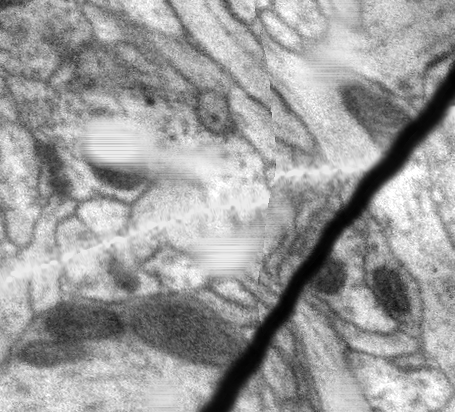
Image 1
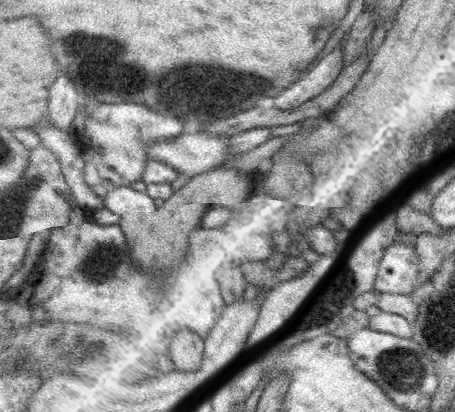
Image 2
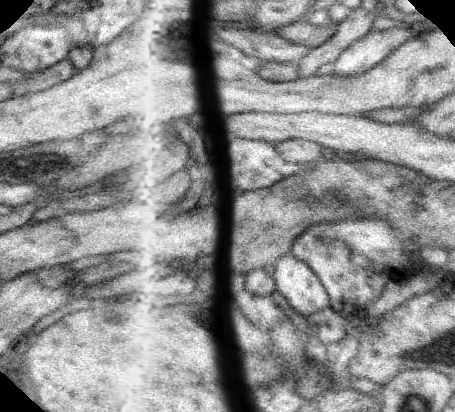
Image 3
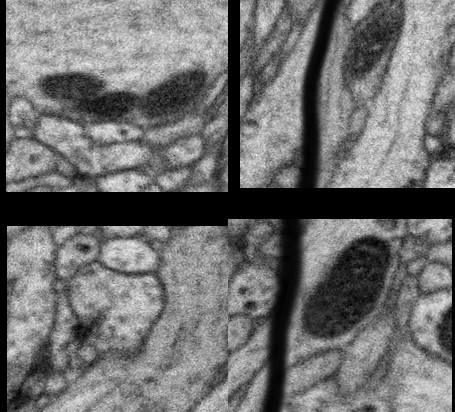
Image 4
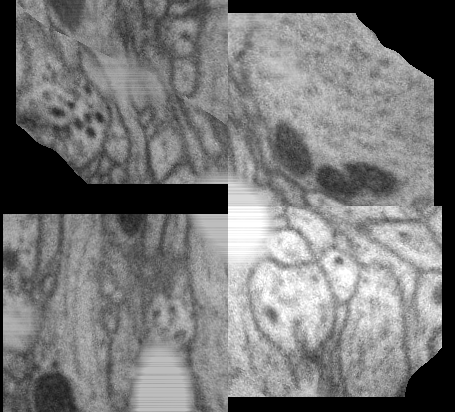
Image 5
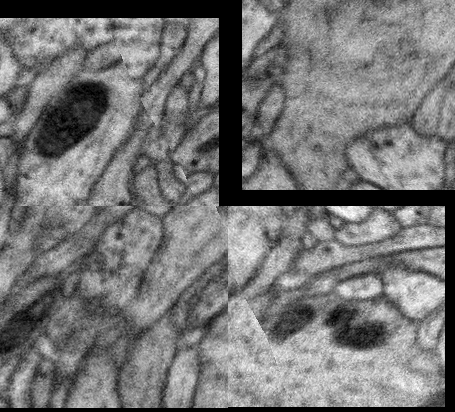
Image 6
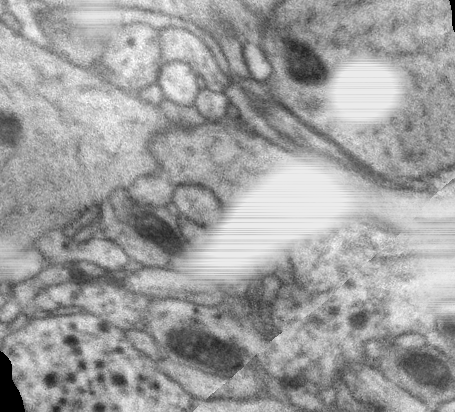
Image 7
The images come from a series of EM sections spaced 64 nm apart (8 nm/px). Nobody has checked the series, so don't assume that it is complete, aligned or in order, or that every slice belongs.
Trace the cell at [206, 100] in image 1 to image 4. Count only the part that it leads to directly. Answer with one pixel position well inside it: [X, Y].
[238, 328]

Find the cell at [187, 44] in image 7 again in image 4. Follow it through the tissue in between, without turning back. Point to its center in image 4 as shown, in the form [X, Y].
[128, 185]

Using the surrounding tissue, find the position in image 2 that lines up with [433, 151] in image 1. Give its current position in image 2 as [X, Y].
[393, 261]

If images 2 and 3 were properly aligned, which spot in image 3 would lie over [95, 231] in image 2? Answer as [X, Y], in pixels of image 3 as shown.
[315, 264]

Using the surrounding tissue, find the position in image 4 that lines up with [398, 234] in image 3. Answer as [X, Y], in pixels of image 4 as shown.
[118, 365]

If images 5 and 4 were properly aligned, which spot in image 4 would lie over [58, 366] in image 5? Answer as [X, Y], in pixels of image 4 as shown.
[370, 233]

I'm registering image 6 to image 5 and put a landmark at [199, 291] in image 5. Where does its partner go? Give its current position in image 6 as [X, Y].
[148, 273]

